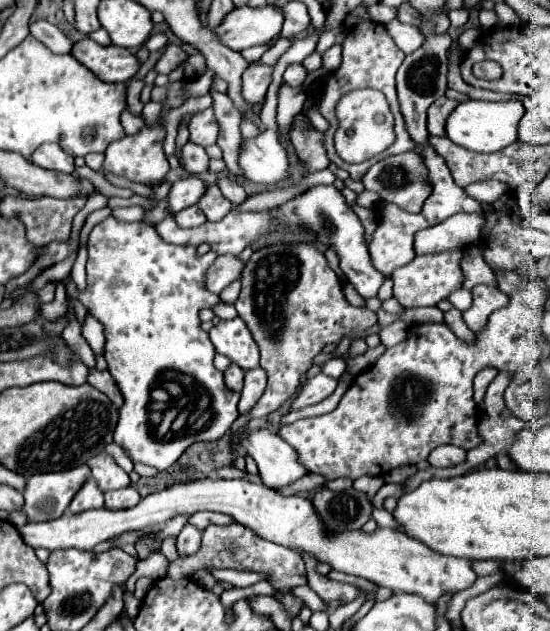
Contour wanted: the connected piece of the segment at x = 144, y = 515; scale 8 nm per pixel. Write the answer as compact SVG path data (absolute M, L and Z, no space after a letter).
M195 479L185 483L173 483L163 491L151 493L129 509L89 509L77 515L63 513L63 517L47 523L25 523L19 533L33 549L93 549L97 543L113 539L125 531L139 531L153 525L163 525L175 515L191 515L197 511L217 511L233 517L239 525L251 529L257 537L273 541L277 545L307 553L319 563L331 565L333 571L363 577L379 587L387 587L395 593L421 595L427 603L435 603L447 591L461 591L475 583L477 575L471 569L469 559L447 557L435 553L419 539L409 537L399 529L375 529L373 533L343 531L331 533L319 517L315 505L301 495L281 495L257 485L249 479Z

